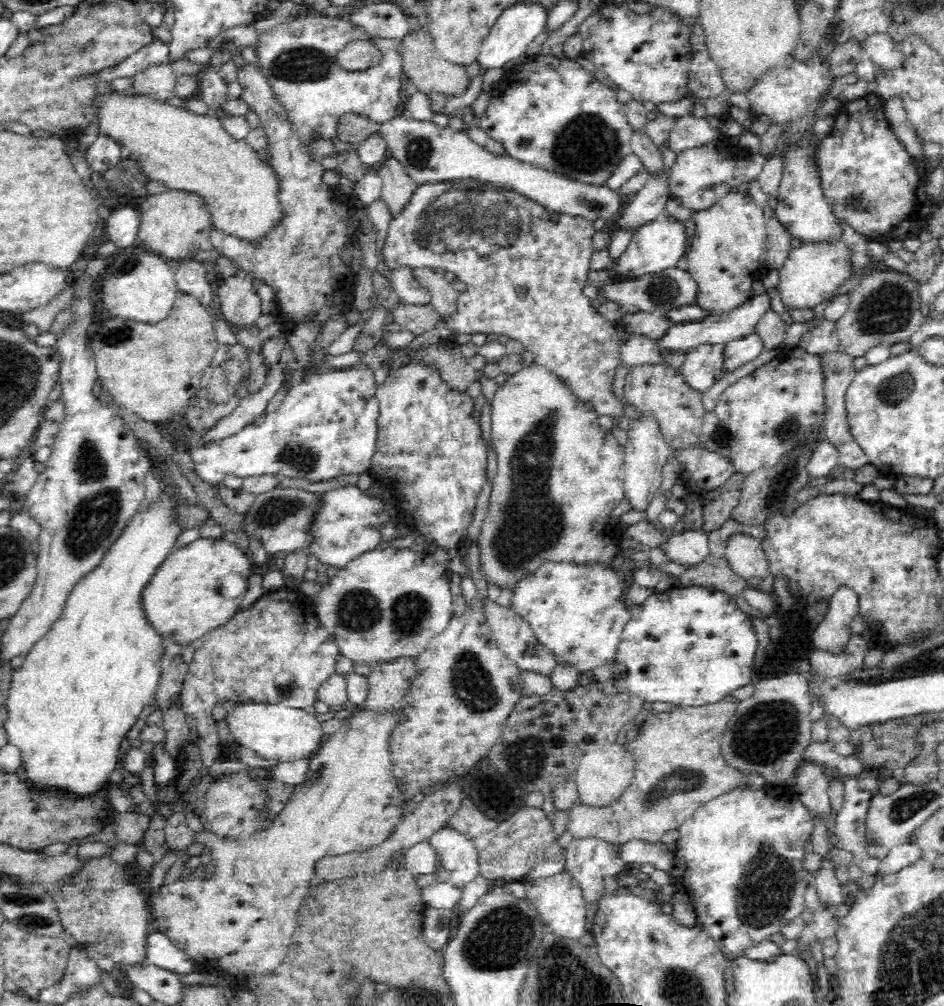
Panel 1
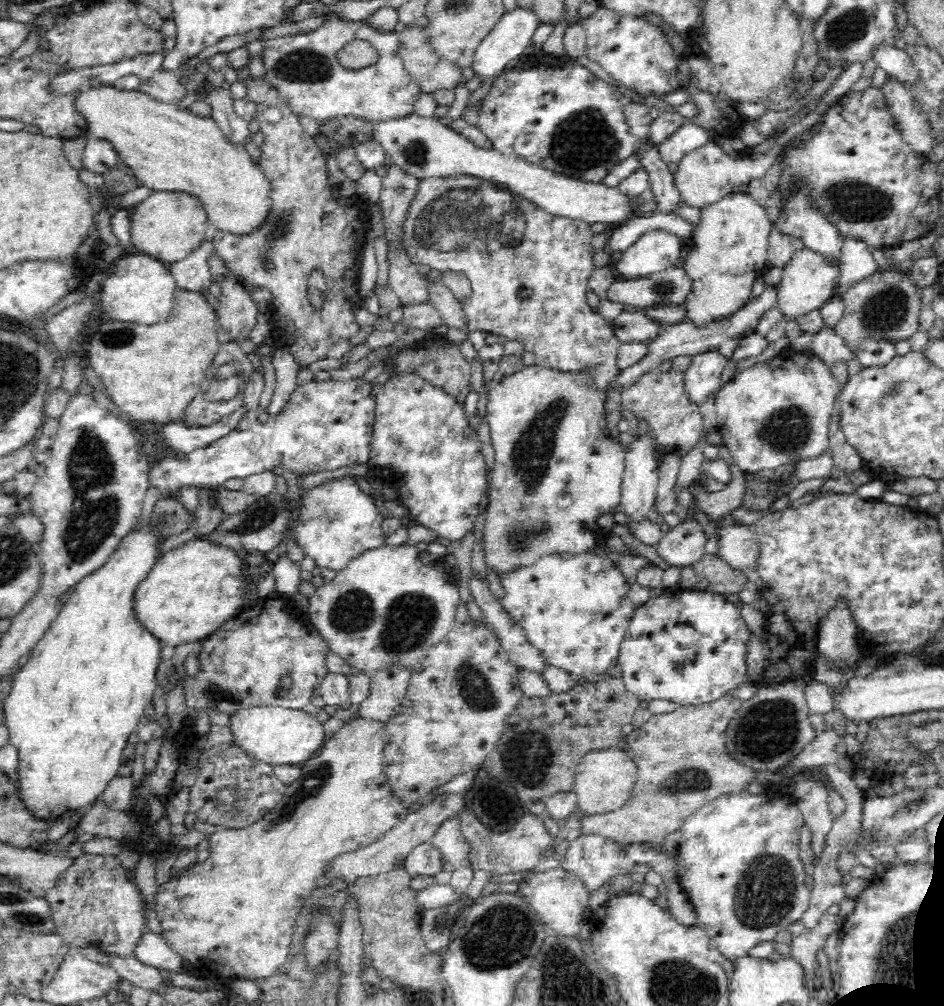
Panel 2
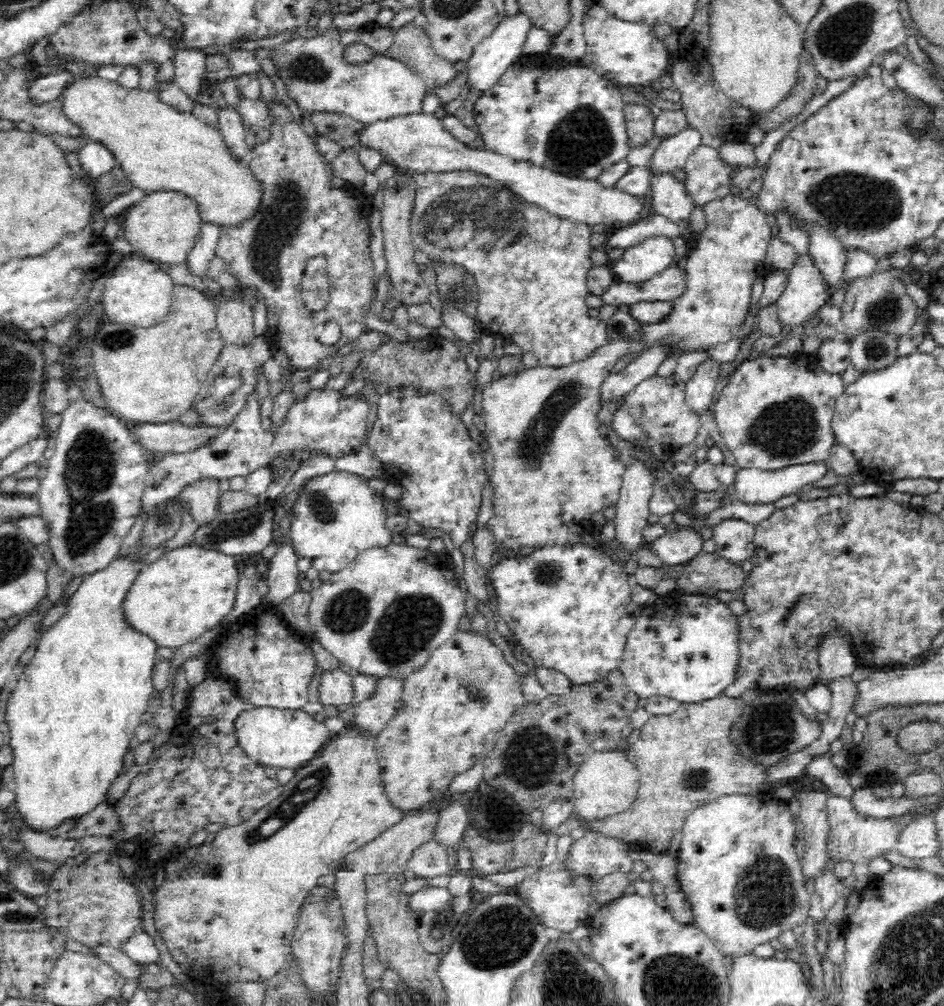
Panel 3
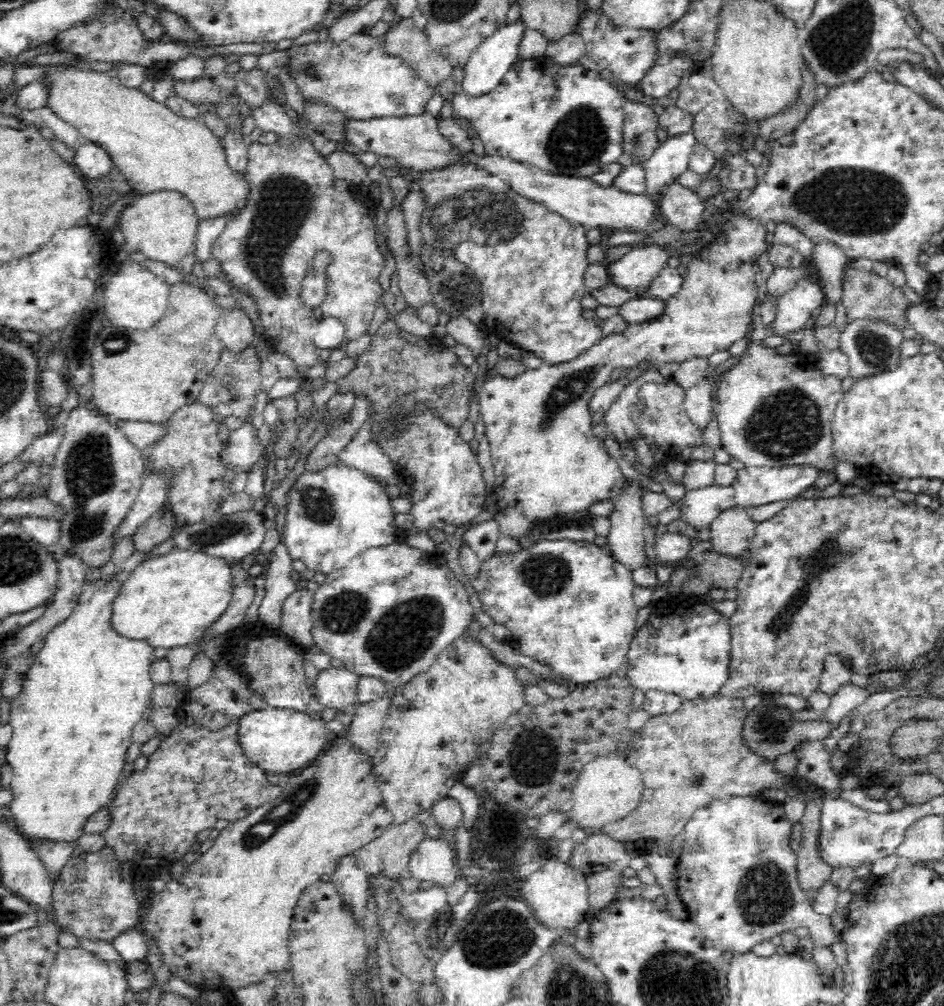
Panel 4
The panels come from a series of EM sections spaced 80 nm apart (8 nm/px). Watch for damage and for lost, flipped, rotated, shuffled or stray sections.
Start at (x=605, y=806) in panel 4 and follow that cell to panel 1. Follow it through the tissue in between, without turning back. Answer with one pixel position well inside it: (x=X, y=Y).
(x=604, y=772)

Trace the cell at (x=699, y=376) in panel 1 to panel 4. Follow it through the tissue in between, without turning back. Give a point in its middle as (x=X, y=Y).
(x=698, y=403)

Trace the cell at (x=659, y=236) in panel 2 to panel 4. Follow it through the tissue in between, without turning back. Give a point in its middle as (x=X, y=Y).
(x=634, y=272)

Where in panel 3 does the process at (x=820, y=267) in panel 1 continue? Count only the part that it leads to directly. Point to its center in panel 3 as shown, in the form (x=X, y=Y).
(x=806, y=291)

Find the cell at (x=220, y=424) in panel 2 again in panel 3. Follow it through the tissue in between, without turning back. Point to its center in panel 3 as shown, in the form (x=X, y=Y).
(x=173, y=438)

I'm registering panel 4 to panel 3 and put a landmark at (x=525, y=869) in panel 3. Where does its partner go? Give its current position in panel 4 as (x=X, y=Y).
(x=525, y=869)

